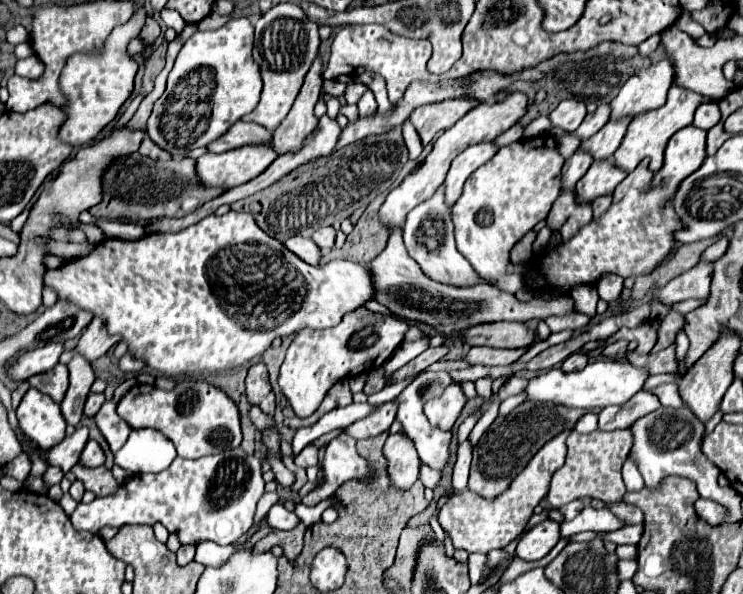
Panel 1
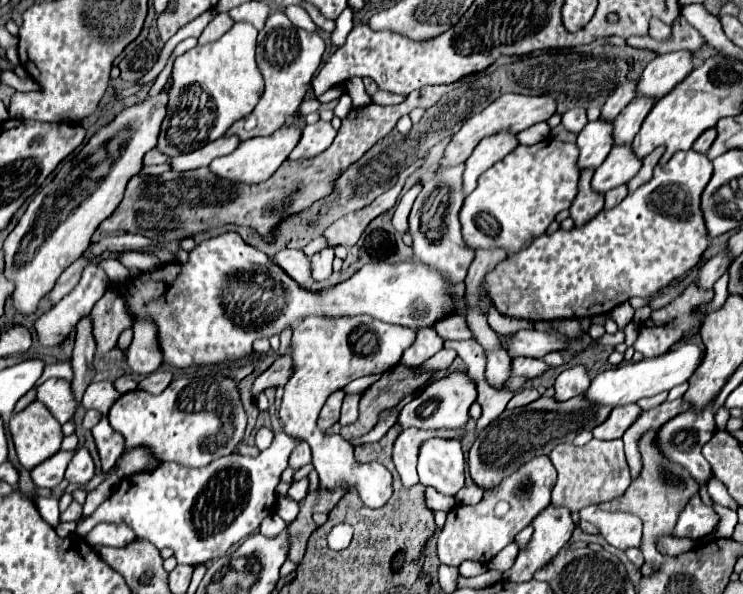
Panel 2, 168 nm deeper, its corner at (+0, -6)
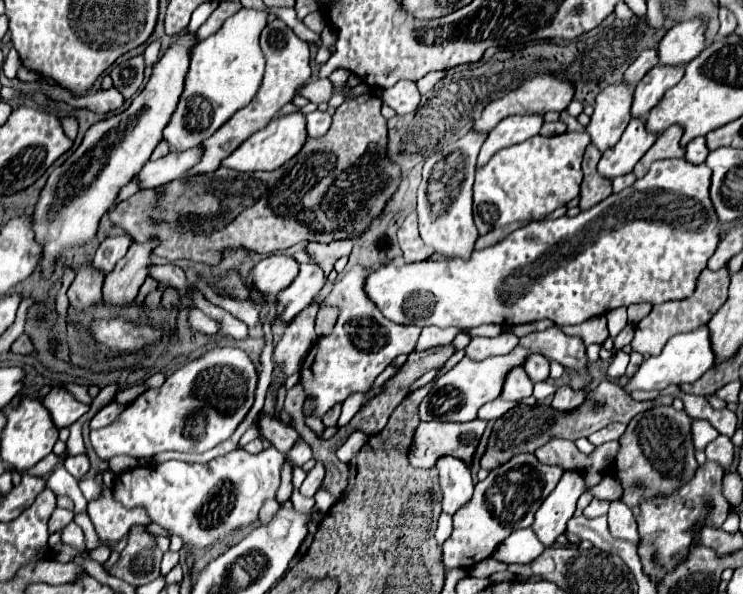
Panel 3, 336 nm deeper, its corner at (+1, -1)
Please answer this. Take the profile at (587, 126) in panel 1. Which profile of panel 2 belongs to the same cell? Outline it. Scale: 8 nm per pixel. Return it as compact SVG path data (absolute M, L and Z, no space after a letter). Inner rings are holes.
M629 82L629 84L623 84L619 86L609 98L607 102L603 104L601 108L601 116L599 120L607 120L607 122L613 122L615 116L635 98L635 82Z

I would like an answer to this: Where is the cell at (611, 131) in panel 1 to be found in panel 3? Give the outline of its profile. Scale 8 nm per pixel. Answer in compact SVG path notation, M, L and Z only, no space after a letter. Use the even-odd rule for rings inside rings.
M652 67L644 79L636 85L634 103L632 103L632 115L634 117L646 117L650 109L662 99L662 95L676 85L684 75L684 67Z

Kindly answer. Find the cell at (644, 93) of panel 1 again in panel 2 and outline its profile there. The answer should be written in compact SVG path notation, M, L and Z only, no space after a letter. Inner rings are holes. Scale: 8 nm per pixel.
M679 50L657 56L647 64L639 82L637 82L637 96L661 100L667 96L689 72L693 70L691 52Z

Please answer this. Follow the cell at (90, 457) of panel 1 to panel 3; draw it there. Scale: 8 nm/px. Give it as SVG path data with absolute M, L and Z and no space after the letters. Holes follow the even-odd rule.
M86 455L66 457L64 467L68 469L68 473L70 473L70 475L74 475L76 479L82 479L82 477L88 473L88 469L90 469L90 461L88 461L88 457L86 457Z

